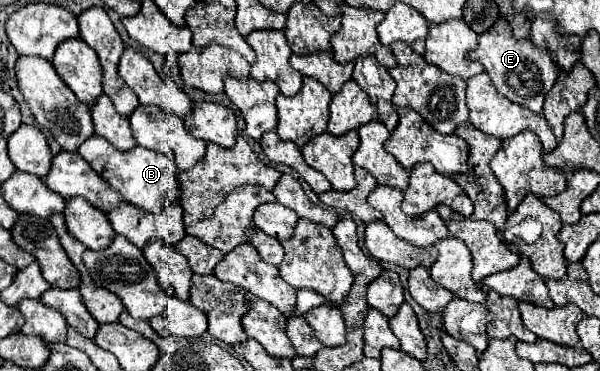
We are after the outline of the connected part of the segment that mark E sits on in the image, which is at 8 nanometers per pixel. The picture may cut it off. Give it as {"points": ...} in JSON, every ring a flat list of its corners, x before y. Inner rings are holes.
{"points":[[499,17,489,29,491,31,479,35,479,45,469,53,469,57,483,63,499,93,503,93,509,101,515,101,541,115,543,99,559,75,559,69,553,63,549,51,535,47,531,39,515,39,509,23,503,17]]}

